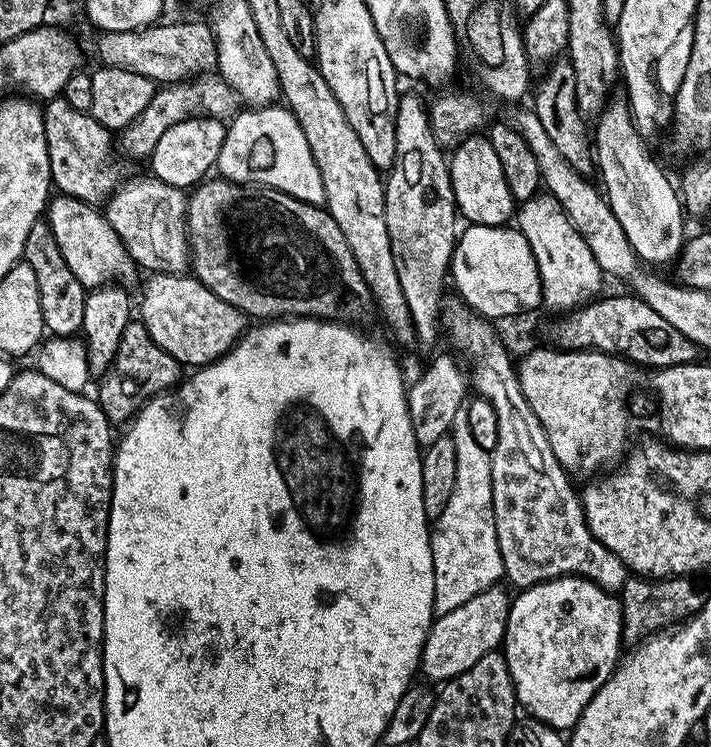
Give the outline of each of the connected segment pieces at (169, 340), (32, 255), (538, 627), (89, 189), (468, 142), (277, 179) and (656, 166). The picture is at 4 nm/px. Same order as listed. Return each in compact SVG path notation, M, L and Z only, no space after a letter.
M152 274L144 284L144 293L138 300L138 319L148 331L148 337L166 354L173 356L181 366L203 366L213 364L221 356L226 356L231 348L236 347L237 340L246 331L246 317L230 302L222 302L218 294L206 290L202 282L191 274Z
M37 222L30 226L22 260L30 266L30 270L34 270L34 279L38 281L38 302L42 306L45 329L56 338L75 337L84 327L86 290L82 282L74 278L74 270L66 266L66 258L62 258L48 223Z
M560 576L533 588L517 591L508 605L502 655L516 687L516 698L529 717L557 730L571 730L596 691L612 677L621 659L622 621L620 602L594 582L580 576Z
M63 98L47 101L43 110L55 191L93 206L103 205L122 180L119 166L108 153L114 148L113 133L103 128L91 114L74 110Z
M473 134L451 149L448 169L454 186L457 213L463 219L465 216L468 224L504 226L511 221L508 220L511 216L513 219L514 201L510 186L506 186L502 162L498 162L498 154L494 154L494 146L490 146L487 135Z
M287 106L249 107L237 111L224 133L215 171L236 184L273 188L307 204L324 204L322 174L318 174L314 154L310 154L310 142L306 142L298 118L294 118Z
M613 95L600 115L595 117L594 142L594 164L598 176L600 172L599 183L610 210L614 210L614 218L618 218L622 230L626 230L626 238L630 238L630 246L645 265L671 265L686 243L686 212L682 207L682 197L677 185L668 182L659 162L648 153L645 137L636 128L632 111L623 95Z

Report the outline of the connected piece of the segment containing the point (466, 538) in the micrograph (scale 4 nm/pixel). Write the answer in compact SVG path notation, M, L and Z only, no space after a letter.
M468 396L462 400L451 423L450 435L455 442L457 473L450 498L435 517L429 535L436 588L434 608L440 614L462 606L462 602L497 585L504 576L497 527L494 526L492 456L479 446L471 433L471 400Z

